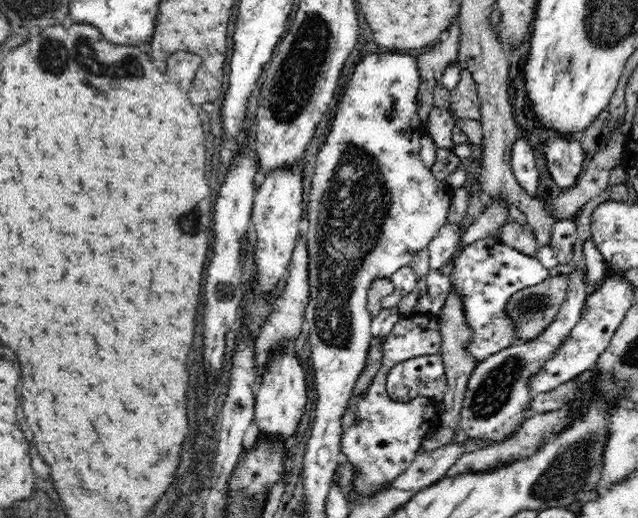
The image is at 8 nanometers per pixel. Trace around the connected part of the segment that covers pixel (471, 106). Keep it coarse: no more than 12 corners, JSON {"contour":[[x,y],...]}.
{"contour":[[469,70],[450,90],[451,112],[480,120],[476,83]]}

